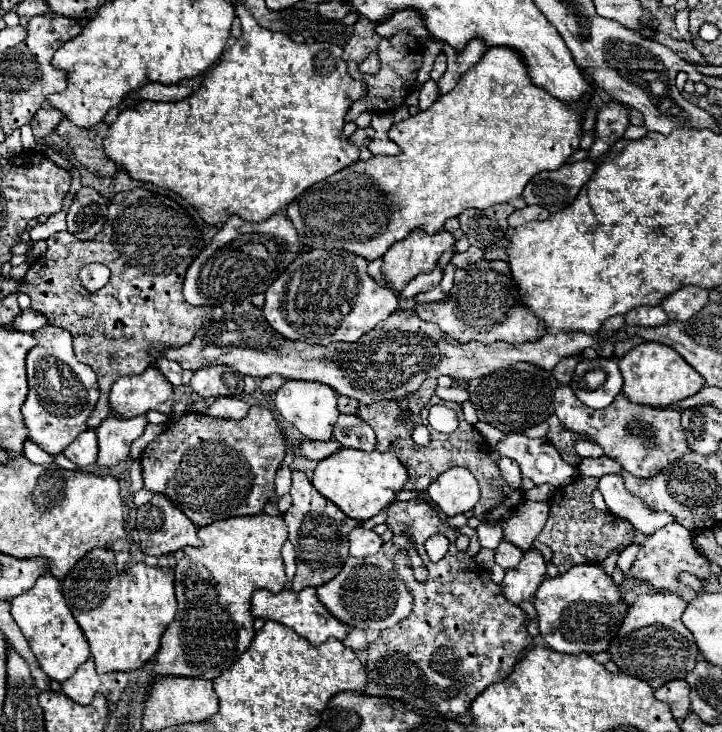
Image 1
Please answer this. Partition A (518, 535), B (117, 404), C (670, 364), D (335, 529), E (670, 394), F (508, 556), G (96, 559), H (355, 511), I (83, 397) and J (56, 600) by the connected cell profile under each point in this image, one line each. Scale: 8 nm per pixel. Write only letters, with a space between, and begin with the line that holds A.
A
B
C E
D
F
G
H
I
J

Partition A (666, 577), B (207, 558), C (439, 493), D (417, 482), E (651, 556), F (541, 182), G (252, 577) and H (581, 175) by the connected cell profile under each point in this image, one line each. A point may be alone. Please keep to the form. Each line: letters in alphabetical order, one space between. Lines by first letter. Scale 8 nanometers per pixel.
A E
B G
C
D
F H

